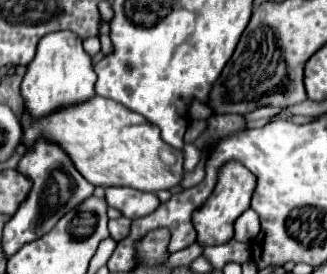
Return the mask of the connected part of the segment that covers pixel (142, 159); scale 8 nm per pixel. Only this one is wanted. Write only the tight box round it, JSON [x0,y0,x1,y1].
[22,95,184,193]

